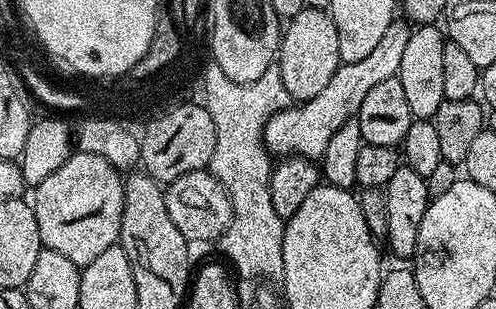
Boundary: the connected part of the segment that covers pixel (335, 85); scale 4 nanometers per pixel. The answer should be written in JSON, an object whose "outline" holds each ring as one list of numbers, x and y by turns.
{"outline":[[395,19,367,57,356,63,339,64,338,70,332,75,332,79,328,79,328,84,320,90,320,95,316,95,316,99,291,104,289,109,272,115,272,119,268,119,264,127,262,136,266,152,278,159,286,159,291,155,321,159,324,147,328,147,332,135,336,135,336,131,340,131,344,123,357,118,360,103,364,103,368,91,372,91,376,83,384,83,384,79,398,76,400,62,411,32,411,26,405,20]]}

